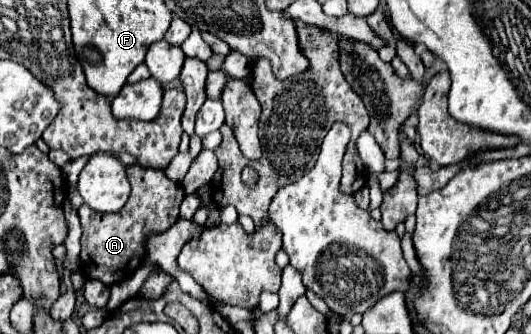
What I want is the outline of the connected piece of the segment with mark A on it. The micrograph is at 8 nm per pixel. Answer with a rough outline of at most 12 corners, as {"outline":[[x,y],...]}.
{"outline":[[132,165],[120,213],[78,209],[80,271],[114,285],[142,265],[144,239],[178,221],[186,195]]}

